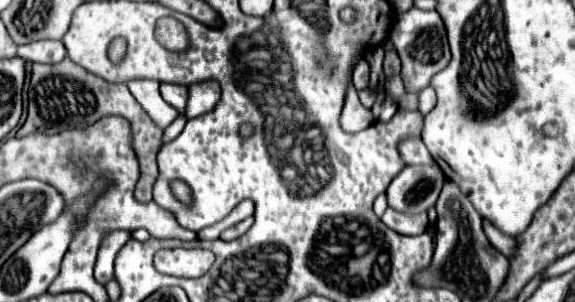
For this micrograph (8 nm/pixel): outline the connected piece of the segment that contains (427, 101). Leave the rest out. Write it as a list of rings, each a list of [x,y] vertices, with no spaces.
[[[428,85],[426,89],[422,89],[418,93],[418,97],[420,97],[420,113],[428,115],[432,111],[432,107],[436,105],[436,91],[434,91],[434,87]]]

